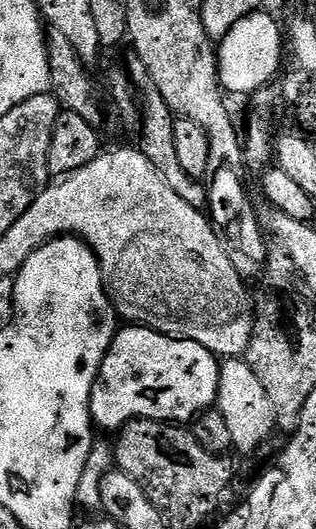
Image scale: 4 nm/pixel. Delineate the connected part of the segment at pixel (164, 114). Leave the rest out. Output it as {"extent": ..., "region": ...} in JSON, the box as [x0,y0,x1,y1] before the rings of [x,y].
{"extent":[125,56,208,210],"region":[[[131,56],[128,60],[125,74],[141,103],[141,117],[137,122],[137,127],[139,126],[137,149],[143,153],[145,160],[149,160],[149,164],[153,164],[153,168],[157,168],[157,172],[161,172],[165,184],[169,184],[169,188],[173,188],[173,192],[177,192],[177,196],[181,196],[185,204],[193,204],[193,208],[203,210],[207,206],[208,187],[200,179],[189,176],[189,172],[185,172],[185,167],[181,164],[181,159],[177,157],[173,136],[177,116],[171,111],[169,104],[165,104],[165,96],[161,96],[157,84],[153,84],[149,76],[149,68],[145,68],[145,64],[138,56]]]}

